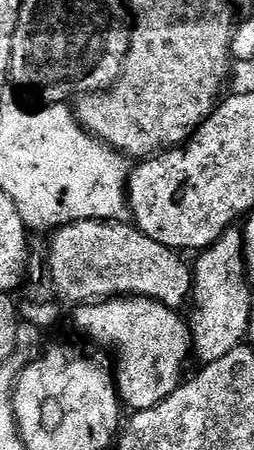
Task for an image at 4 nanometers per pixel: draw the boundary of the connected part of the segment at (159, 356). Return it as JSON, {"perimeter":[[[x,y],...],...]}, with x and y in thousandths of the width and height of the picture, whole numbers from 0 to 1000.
{"perimeter":[[[492,656],[465,664],[402,664],[386,673],[335,673],[303,680],[299,727],[362,762],[394,771],[429,771],[457,787],[453,853],[461,869],[492,907],[531,918],[606,909],[685,864],[701,864],[728,840],[724,804],[760,787],[756,742],[744,736],[744,720],[728,702],[709,702],[705,689],[657,682],[622,671],[618,664],[579,664],[555,656]]]}

